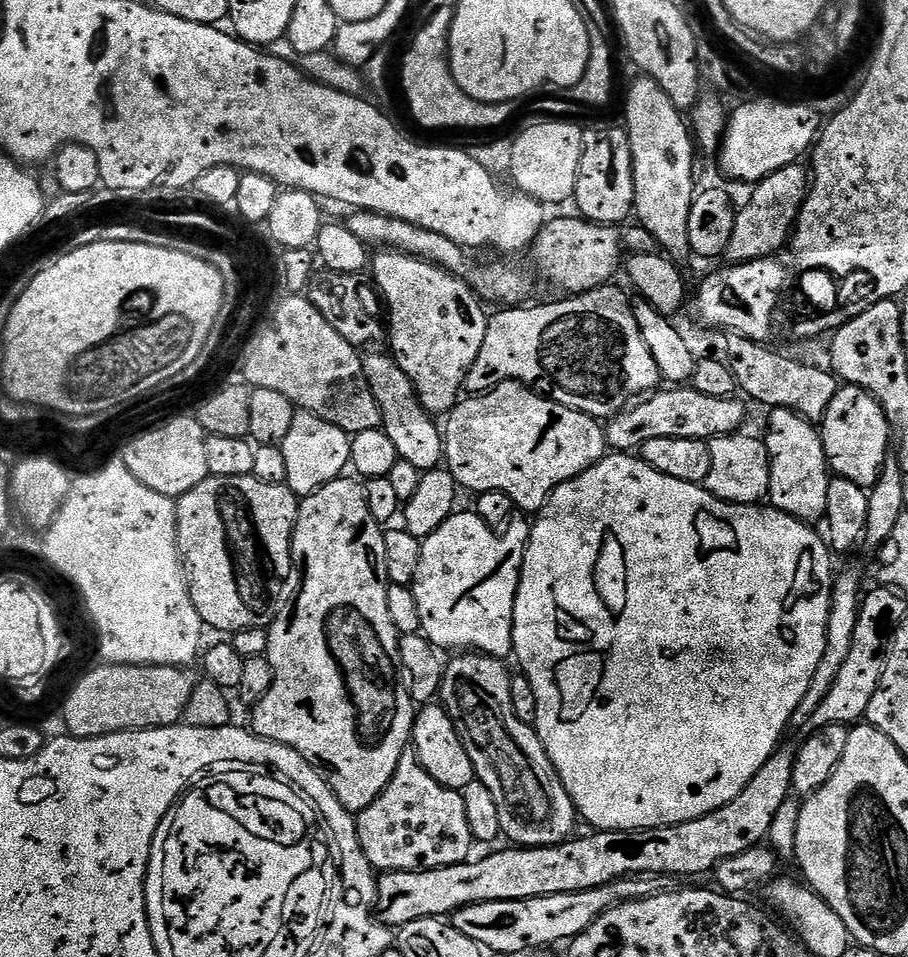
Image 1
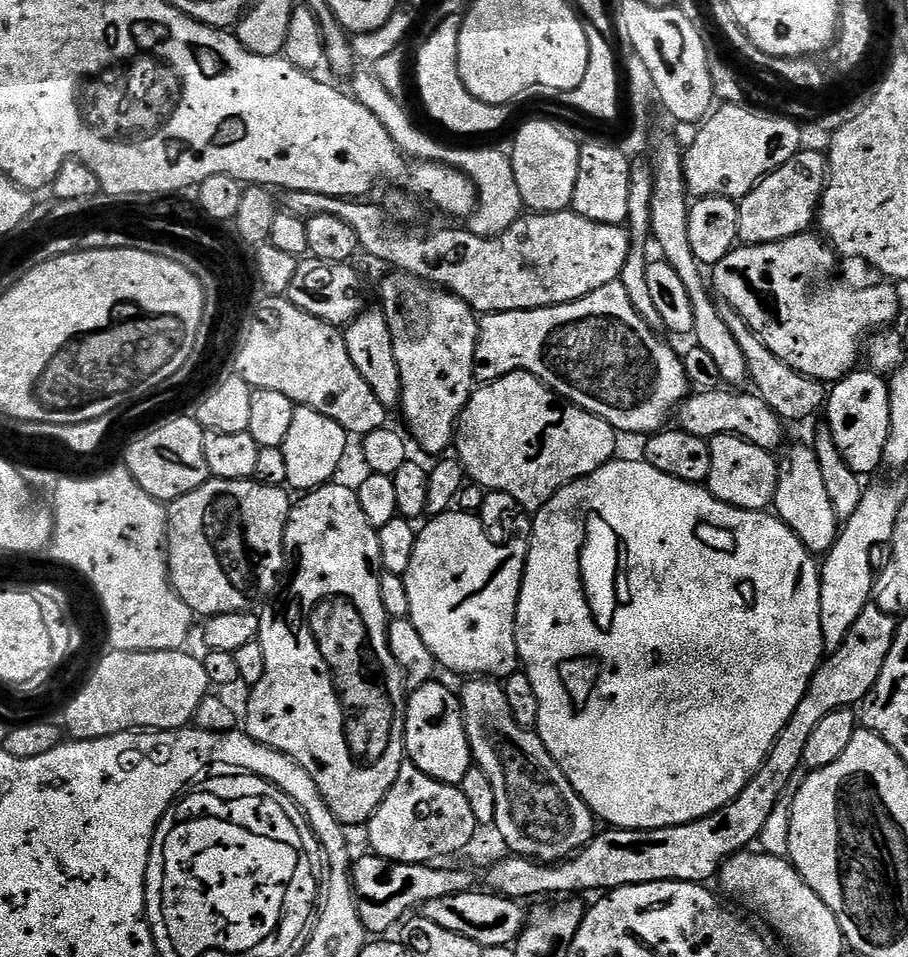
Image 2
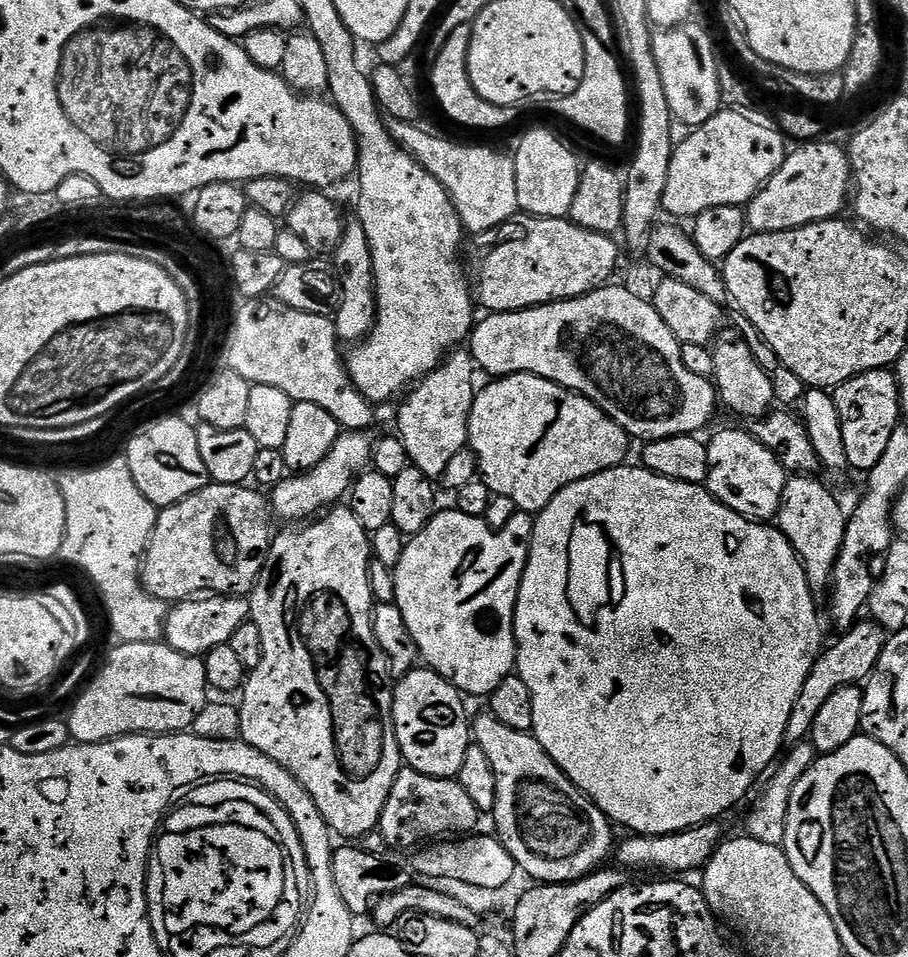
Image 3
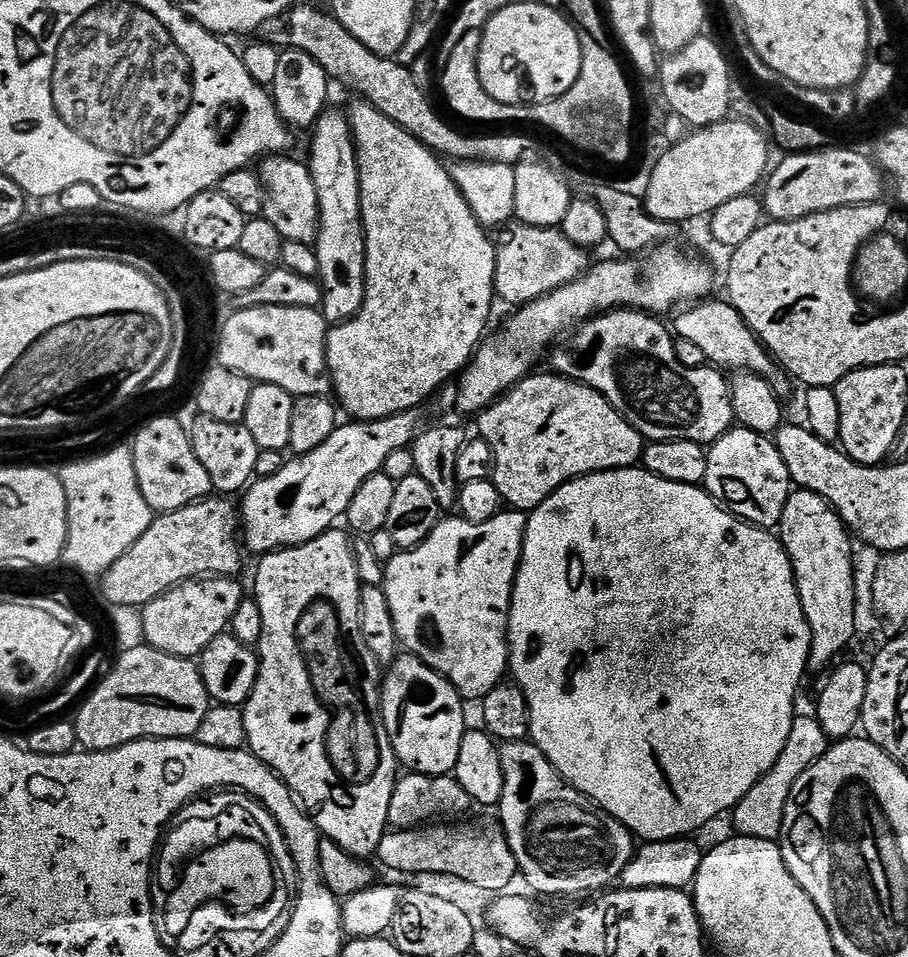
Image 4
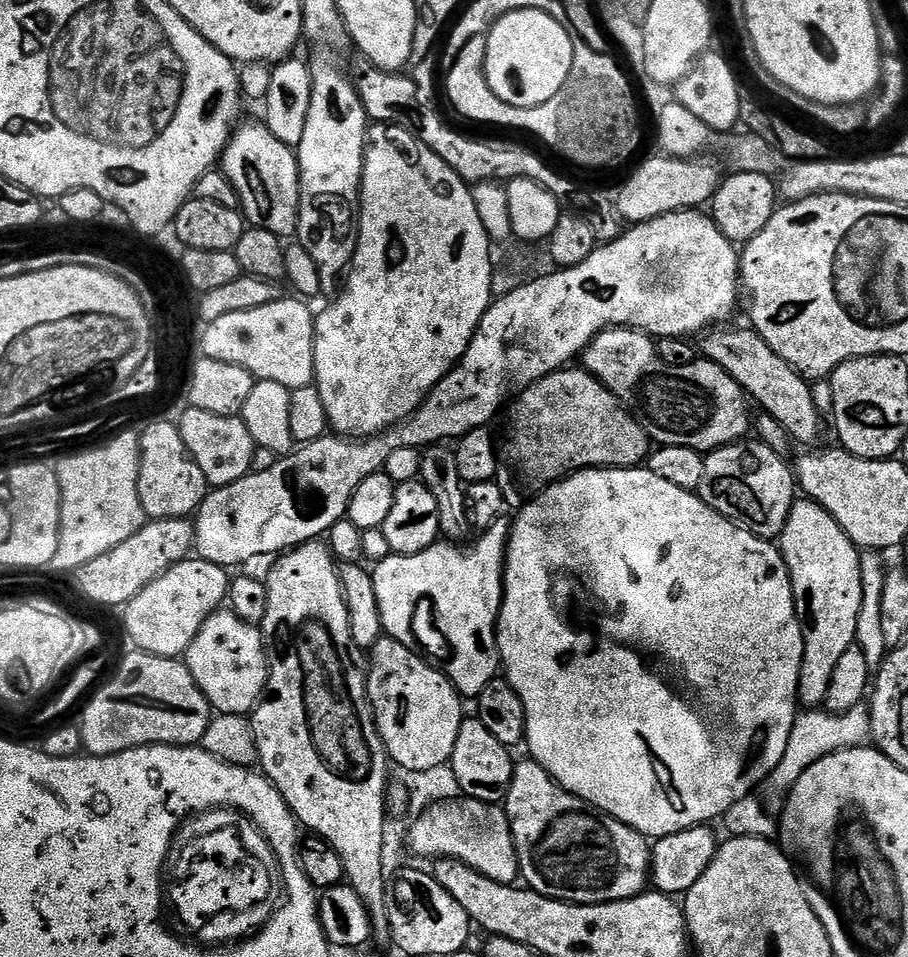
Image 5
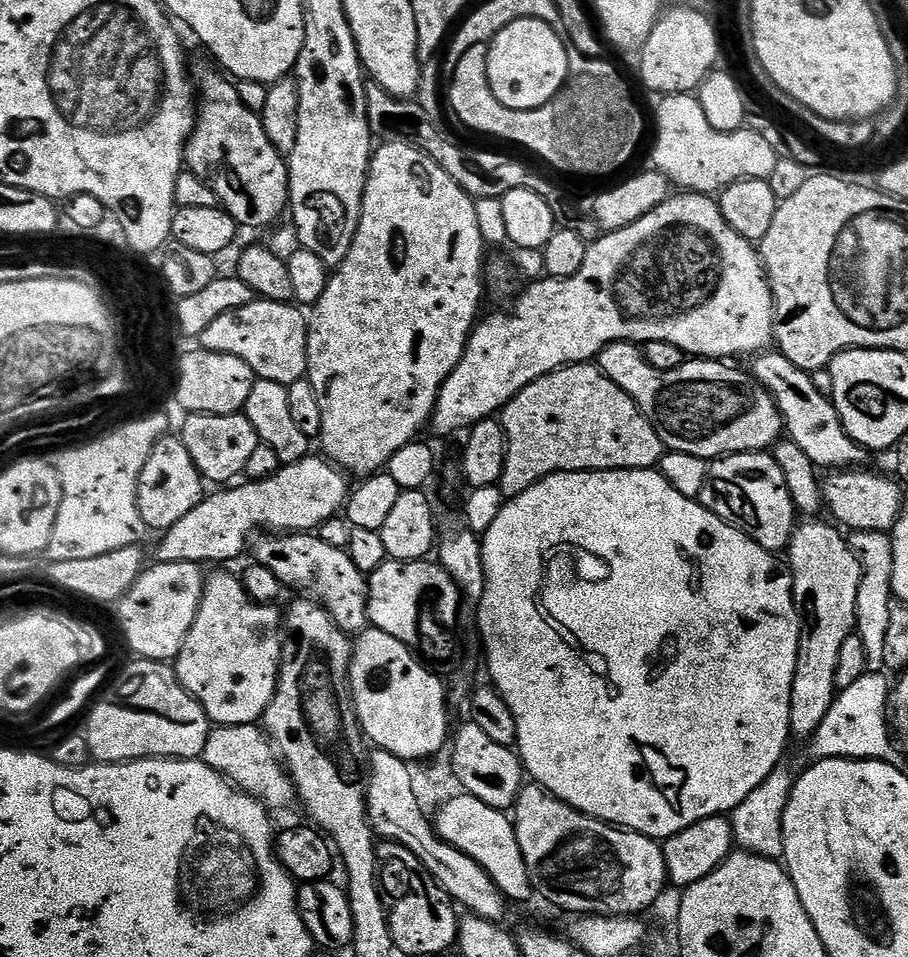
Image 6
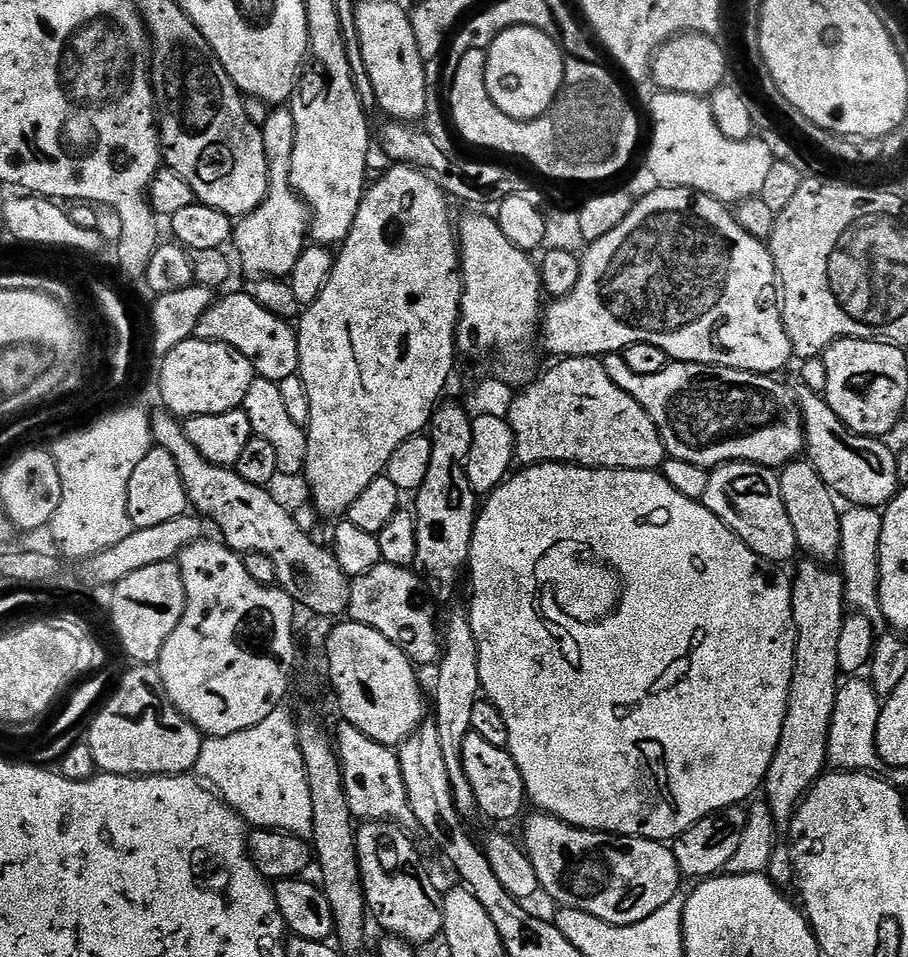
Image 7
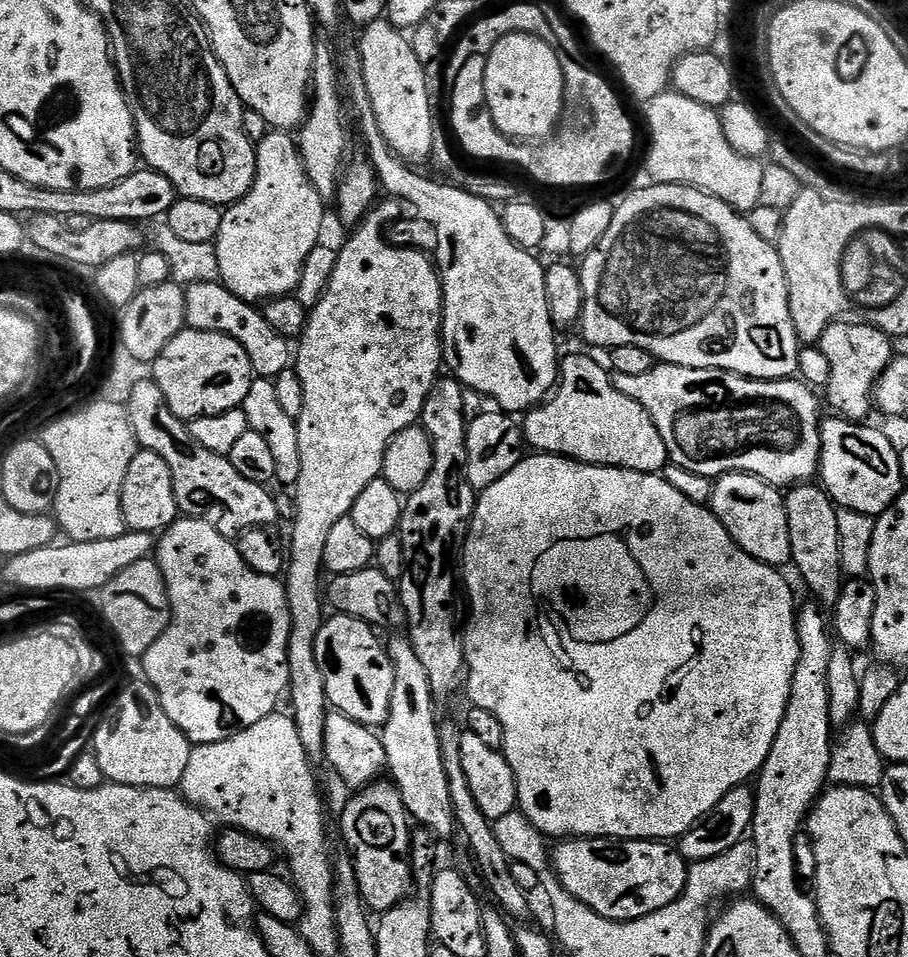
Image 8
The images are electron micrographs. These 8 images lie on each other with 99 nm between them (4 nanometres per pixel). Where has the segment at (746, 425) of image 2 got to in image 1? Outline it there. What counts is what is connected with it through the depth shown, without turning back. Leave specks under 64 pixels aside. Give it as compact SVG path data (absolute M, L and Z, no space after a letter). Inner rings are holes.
M668 386L641 399L619 416L611 417L606 435L609 445L624 454L639 449L650 438L694 438L711 442L715 436L730 436L743 429L740 428L744 424L743 403L743 399L731 396L710 398L710 394L698 394L691 386Z

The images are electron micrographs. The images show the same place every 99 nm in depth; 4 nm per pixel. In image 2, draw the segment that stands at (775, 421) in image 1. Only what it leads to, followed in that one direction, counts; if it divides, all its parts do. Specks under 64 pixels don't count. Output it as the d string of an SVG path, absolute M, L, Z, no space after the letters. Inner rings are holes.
M796 444L784 460L779 461L780 477L776 483L774 501L775 515L793 532L813 554L827 554L834 546L838 521L834 514L834 506L830 506L830 497L826 494L826 485L822 479L822 469L818 467L815 447Z

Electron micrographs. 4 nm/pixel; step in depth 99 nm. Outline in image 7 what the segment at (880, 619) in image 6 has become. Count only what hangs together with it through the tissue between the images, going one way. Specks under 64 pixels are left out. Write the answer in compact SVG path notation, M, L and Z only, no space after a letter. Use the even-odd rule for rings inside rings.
M848 506L841 511L840 529L840 559L839 571L844 578L844 602L849 609L859 610L869 616L874 622L881 619L880 614L880 543L882 542L882 522L884 517L880 508L861 508Z

